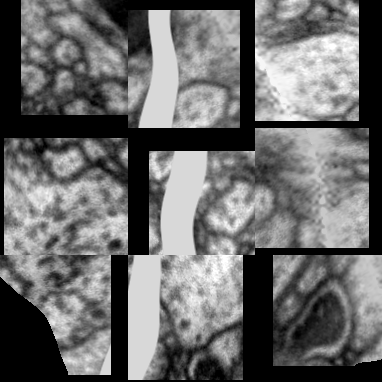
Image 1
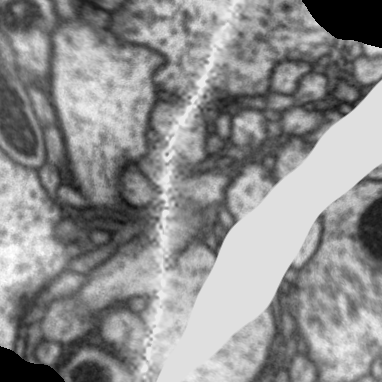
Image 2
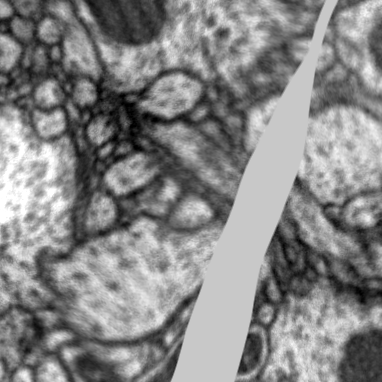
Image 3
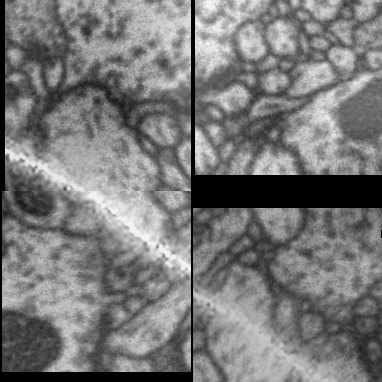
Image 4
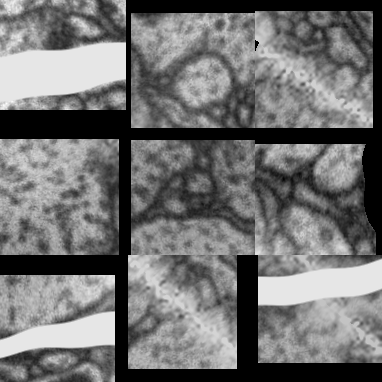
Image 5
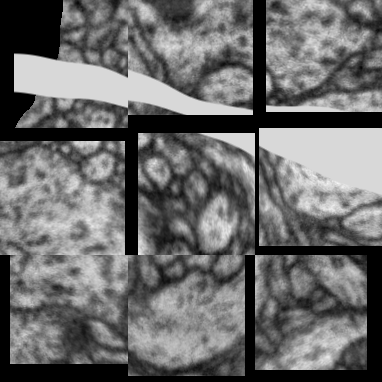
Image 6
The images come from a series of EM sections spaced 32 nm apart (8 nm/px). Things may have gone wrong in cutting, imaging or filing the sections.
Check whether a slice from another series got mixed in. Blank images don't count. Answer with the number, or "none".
none

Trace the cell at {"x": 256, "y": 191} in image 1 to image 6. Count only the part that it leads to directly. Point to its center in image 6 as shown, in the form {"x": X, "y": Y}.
{"x": 230, "y": 262}

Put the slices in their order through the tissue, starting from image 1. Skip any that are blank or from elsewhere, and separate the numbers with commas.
1, 2, 3, 4, 5, 6

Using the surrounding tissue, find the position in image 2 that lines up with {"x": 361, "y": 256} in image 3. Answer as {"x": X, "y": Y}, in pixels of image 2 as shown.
{"x": 72, "y": 312}

